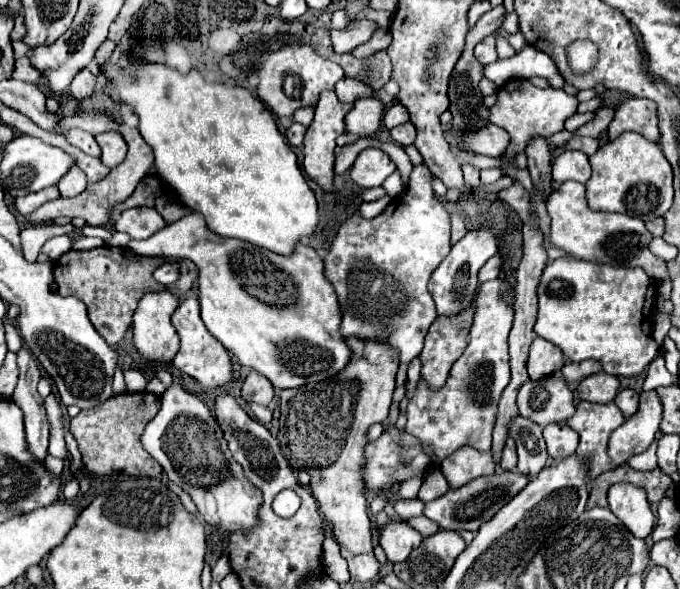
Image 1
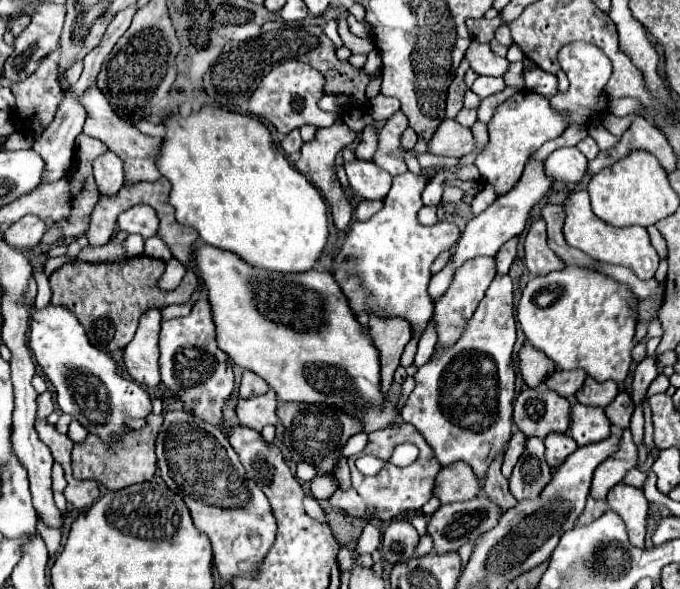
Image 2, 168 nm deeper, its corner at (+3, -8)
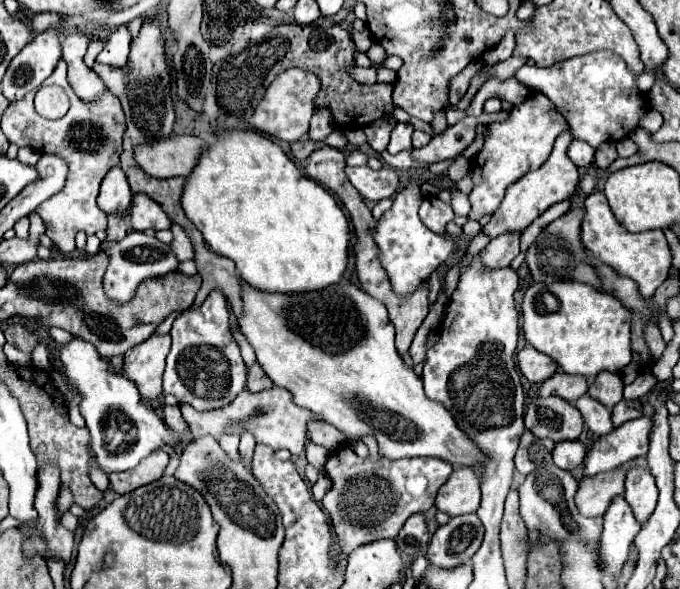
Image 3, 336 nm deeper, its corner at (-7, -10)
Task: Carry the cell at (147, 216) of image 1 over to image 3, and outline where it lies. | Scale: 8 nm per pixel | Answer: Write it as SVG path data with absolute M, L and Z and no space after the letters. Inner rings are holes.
M138 194L132 200L132 210L130 210L130 224L134 230L168 230L172 226L170 218L162 210L160 204L156 204L152 198Z

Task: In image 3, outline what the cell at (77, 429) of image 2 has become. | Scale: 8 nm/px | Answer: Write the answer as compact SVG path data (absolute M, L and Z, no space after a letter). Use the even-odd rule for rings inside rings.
M90 448L90 478L92 478L92 482L96 484L96 488L100 488L100 490L106 490L108 488L108 476L96 466L96 458L94 458L94 454L92 454L92 448Z

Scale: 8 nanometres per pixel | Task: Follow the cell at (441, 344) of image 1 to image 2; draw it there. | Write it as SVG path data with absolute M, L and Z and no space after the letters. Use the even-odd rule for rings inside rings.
M478 256L474 260L466 260L466 264L462 264L456 270L450 288L434 308L434 320L438 322L438 346L446 346L458 340L468 316L478 306L478 300L482 300L484 290L490 286L494 276L496 276L496 258L490 258L490 256Z

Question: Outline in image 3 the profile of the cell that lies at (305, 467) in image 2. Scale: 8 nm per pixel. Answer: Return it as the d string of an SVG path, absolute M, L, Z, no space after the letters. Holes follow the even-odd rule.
M308 444L306 446L306 456L308 456L308 464L312 464L320 474L324 472L324 466L326 466L326 460L328 460L328 454L330 454L330 450L326 450L326 448L320 448L320 446L316 446L316 444Z

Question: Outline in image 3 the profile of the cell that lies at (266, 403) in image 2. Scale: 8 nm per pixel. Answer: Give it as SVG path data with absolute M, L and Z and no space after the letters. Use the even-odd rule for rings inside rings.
M278 386L264 390L264 392L258 392L258 394L242 390L228 406L224 406L220 410L212 410L212 412L196 412L188 404L180 404L180 410L182 410L182 418L190 426L194 438L200 438L204 434L218 438L222 432L240 434L242 430L248 430L248 432L252 432L256 442L266 444L274 450L286 448L292 454L300 454L304 444L306 444L306 422L310 418L318 418L310 410L296 406L292 402L292 394L288 394L288 390L278 388Z

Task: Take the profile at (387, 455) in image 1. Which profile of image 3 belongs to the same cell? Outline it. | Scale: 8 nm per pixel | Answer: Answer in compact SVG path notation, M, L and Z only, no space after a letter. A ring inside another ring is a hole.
M364 436L364 444L370 450L368 458L358 458L352 450L340 450L332 452L326 462L326 474L332 478L332 488L324 496L322 506L328 510L334 532L340 538L338 554L342 560L360 544L378 538L394 538L412 514L428 512L434 506L438 488L454 470L454 466L442 458L384 458L372 436ZM376 462L380 464L378 470L374 468Z

